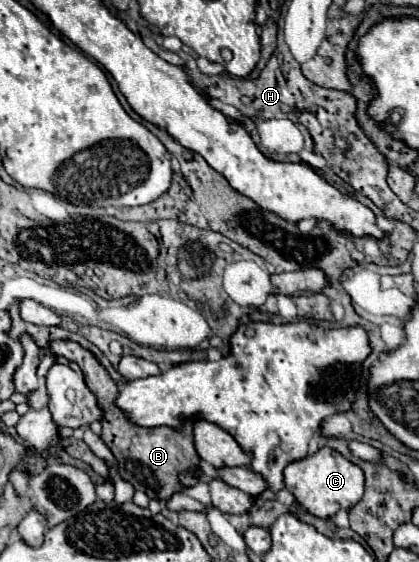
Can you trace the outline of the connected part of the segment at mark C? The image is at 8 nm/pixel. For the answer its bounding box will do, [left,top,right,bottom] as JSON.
[284,447,364,519]

